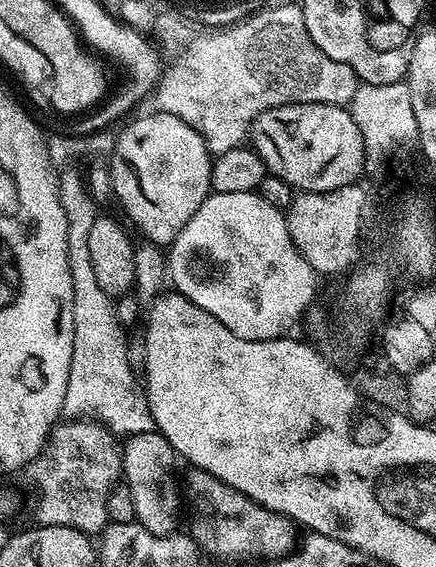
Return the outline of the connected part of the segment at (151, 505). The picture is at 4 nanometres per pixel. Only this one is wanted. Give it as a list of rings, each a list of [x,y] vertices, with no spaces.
[[[157,430],[134,434],[123,447],[123,477],[126,489],[133,498],[136,521],[153,535],[168,535],[177,529],[182,496],[179,481],[177,484],[174,476],[176,464],[177,454],[167,438]]]

